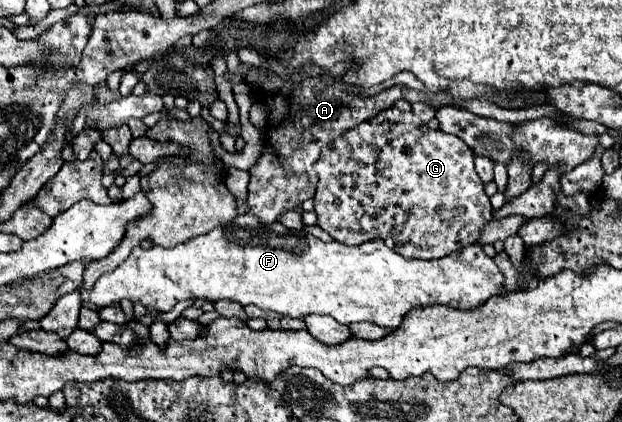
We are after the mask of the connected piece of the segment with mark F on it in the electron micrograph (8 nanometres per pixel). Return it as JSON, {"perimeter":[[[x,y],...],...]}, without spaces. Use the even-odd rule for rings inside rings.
{"perimeter":[[[250,212],[240,214],[228,226],[218,226],[216,230],[210,230],[208,234],[196,236],[174,248],[152,246],[144,250],[136,246],[116,270],[102,274],[92,290],[82,288],[82,274],[86,266],[88,262],[72,262],[70,266],[62,266],[58,272],[42,274],[40,278],[56,278],[56,274],[64,274],[66,282],[60,286],[58,296],[72,290],[82,290],[82,300],[92,302],[100,308],[126,298],[130,302],[142,302],[146,308],[168,312],[174,308],[176,302],[188,298],[204,298],[210,302],[226,298],[242,306],[254,304],[262,310],[272,310],[292,318],[302,318],[308,314],[324,314],[336,318],[340,324],[346,326],[354,322],[372,322],[388,330],[396,330],[402,318],[414,308],[426,308],[430,304],[470,308],[470,306],[480,306],[492,296],[500,296],[504,290],[502,272],[498,270],[494,260],[484,254],[482,246],[476,244],[470,244],[462,248],[462,252],[444,256],[440,260],[418,260],[396,254],[380,238],[352,248],[336,240],[326,244],[304,230],[288,230],[280,222],[262,224]]]}

